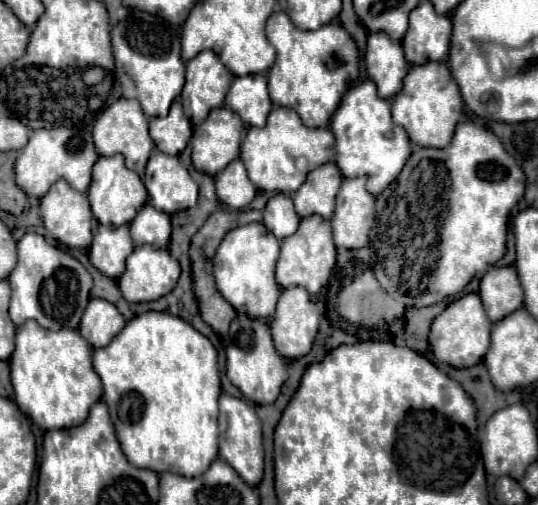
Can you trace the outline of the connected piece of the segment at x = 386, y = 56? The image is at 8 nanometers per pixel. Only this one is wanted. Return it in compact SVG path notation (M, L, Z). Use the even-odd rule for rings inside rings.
M369 33L365 51L367 75L375 81L379 97L391 99L407 75L409 63L403 57L401 43L391 41L385 33Z

